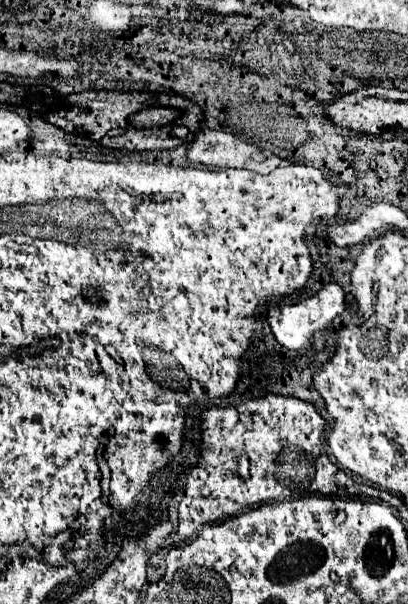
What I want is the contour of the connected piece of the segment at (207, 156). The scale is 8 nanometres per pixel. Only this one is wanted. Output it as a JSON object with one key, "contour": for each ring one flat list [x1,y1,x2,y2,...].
{"contour":[[199,128,195,132,193,142,187,148,187,160,191,164,203,164,203,166,215,166,215,168,245,168,245,170,251,170,257,174,269,174,271,170,275,170,281,164,281,160,275,154,257,150,253,144,247,144,245,140,241,140,235,134,209,130,209,128]]}

